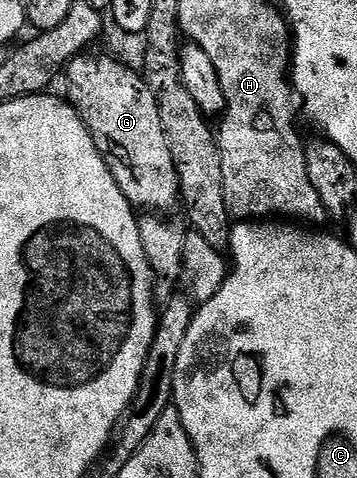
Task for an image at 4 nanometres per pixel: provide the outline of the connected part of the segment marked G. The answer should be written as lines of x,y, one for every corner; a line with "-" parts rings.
80,55
74,57
72,61
67,62
65,66
65,77
67,73
67,93
66,100
71,102
71,106
79,112
79,117
85,123
85,127
89,131
89,135
93,139
93,143
97,147
97,151
105,159
105,163
109,167
109,171
113,175
113,179
117,183
117,187
121,187
121,195
125,195
125,199
131,204
131,208
136,211
150,211
155,215
170,214
170,209
180,204
179,195
179,176
177,175
177,167
173,163
173,154
169,152
169,143
165,140
165,127
161,127
161,111
157,107
157,99
153,95
153,91
149,91
149,87
143,82
142,76
138,72
135,73
131,69
126,69
119,61
114,61
111,57
87,57
88,55

